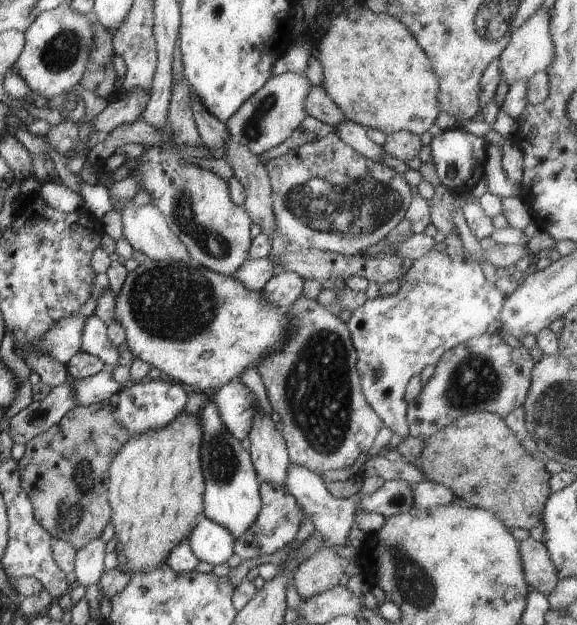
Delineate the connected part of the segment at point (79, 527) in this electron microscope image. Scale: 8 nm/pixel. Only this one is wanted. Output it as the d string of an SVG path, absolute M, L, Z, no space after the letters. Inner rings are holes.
M94 403L90 406L74 405L74 408L71 408L60 420L59 424L55 424L38 436L35 436L31 441L28 441L25 444L25 453L24 456L17 462L18 472L21 476L21 485L26 492L27 497L30 499L31 505L33 506L33 515L34 518L40 523L40 526L47 530L54 539L60 539L68 544L71 544L76 550L82 548L85 544L88 544L91 540L101 536L102 531L105 526L111 522L111 506L108 502L108 487L107 487L107 478L108 478L108 469L112 459L118 454L118 451L128 442L128 439L131 437L129 430L122 426L122 423L114 416L115 408L112 405L104 405L101 403ZM72 448L74 452L64 458L62 450L68 450Z

